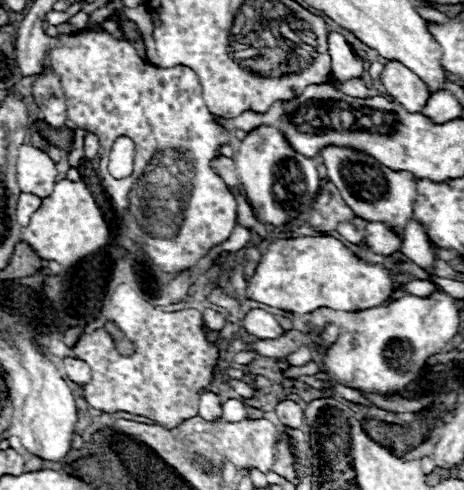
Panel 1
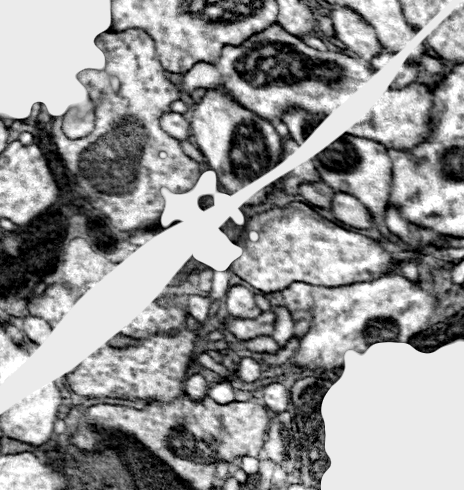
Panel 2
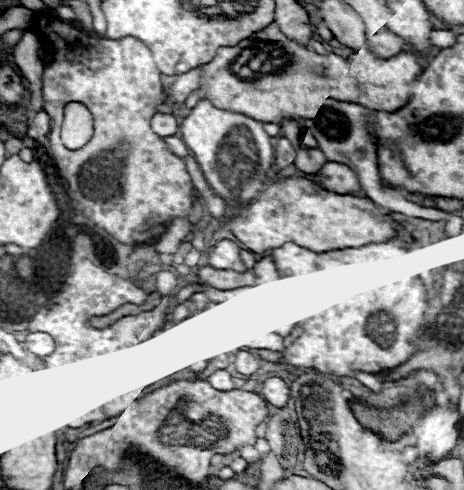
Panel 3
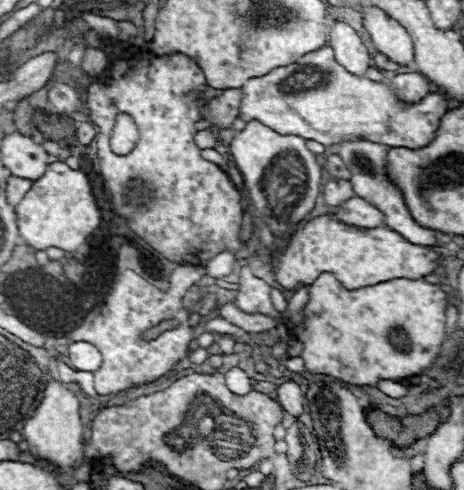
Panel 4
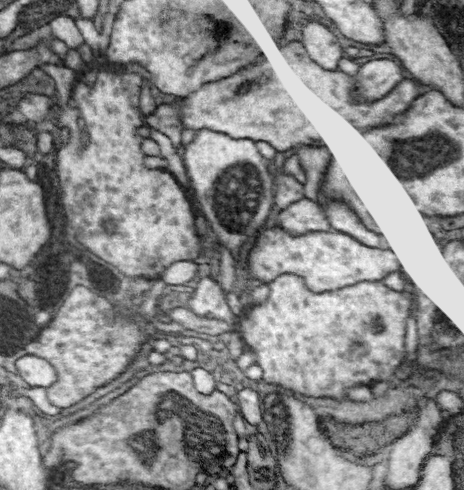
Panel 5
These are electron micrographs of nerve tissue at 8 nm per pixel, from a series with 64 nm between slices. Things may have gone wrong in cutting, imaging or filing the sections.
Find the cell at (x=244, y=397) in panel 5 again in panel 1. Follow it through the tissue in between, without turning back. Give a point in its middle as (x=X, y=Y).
(x=290, y=414)

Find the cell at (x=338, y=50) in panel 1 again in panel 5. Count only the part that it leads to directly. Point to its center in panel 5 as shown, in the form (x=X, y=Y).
(x=322, y=46)

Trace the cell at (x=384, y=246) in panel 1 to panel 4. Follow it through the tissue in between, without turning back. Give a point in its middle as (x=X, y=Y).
(x=357, y=211)

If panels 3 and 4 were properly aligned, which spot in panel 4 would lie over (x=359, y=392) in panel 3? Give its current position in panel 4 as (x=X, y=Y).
(x=375, y=394)

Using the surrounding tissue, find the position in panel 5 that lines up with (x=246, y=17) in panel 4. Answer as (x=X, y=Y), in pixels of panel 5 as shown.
(x=198, y=20)

